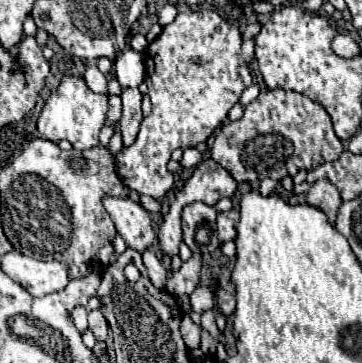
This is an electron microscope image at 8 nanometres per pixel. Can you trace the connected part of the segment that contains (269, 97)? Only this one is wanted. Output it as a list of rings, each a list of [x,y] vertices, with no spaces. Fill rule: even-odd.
[[[263,90],[249,106],[243,118],[227,122],[217,132],[210,157],[219,162],[237,182],[257,182],[263,178],[283,180],[299,170],[313,170],[321,162],[337,160],[343,144],[337,138],[327,110],[293,90]]]

